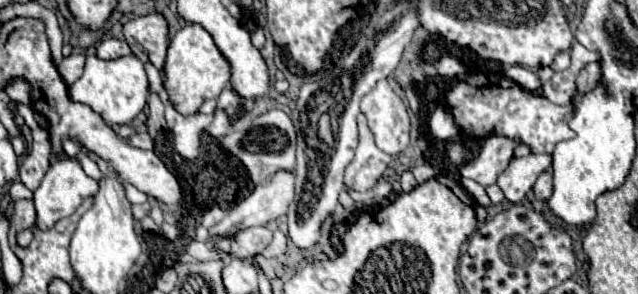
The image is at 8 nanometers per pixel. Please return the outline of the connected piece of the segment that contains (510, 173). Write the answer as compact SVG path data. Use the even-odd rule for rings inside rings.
M530 154L526 158L514 158L510 166L498 176L498 186L512 204L522 202L528 190L534 186L536 178L550 166L550 154Z

